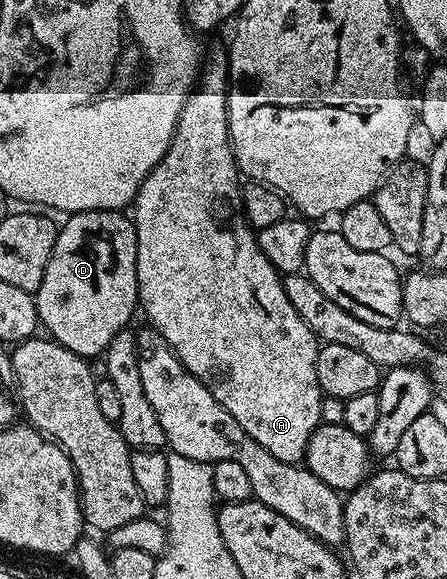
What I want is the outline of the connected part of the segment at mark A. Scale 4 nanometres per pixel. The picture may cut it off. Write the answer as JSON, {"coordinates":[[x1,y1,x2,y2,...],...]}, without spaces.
{"coordinates":[[224,52,213,53,210,57,208,54,204,58,197,84,189,98,185,100,175,135,163,159,149,172,147,179,143,179,137,192,136,202,131,209,131,220,137,229,137,296,140,308,143,313,145,309,145,317,149,320,146,322,152,329,159,331,163,339,167,339,167,343,175,351,175,355,183,363,186,371,195,375,195,379,199,379,199,383,203,383,203,387,207,387,207,391,215,395,217,402,233,416,235,423,239,423,239,427,243,427,243,431,247,431,247,435,251,435,251,439,255,439,255,443,259,443,259,447,271,451,271,455,275,455,275,459,279,459,284,465,295,465,304,462,307,443,313,432,317,430,317,426,322,424,321,398,323,394,319,387,319,379,315,375,315,359,319,342,317,336,307,327,307,323,299,319,299,311,291,307,291,299,287,299,285,294,282,274,277,272,271,259,263,255,257,242,257,233,246,221,241,207,242,188,243,181,239,176,233,146,229,143,229,59]]}

